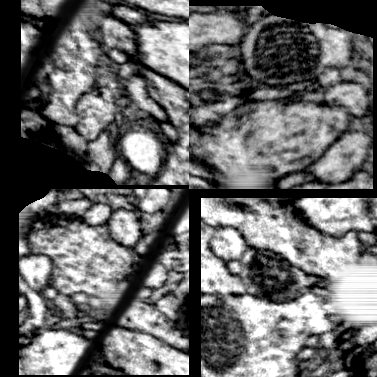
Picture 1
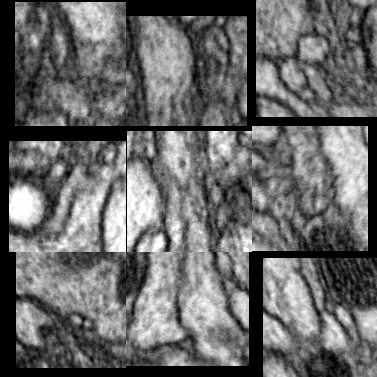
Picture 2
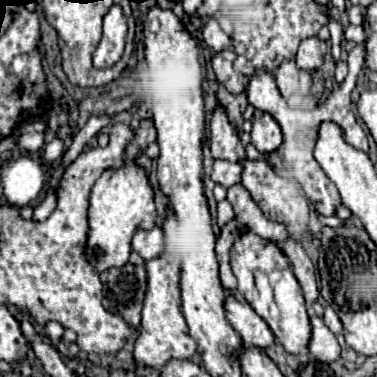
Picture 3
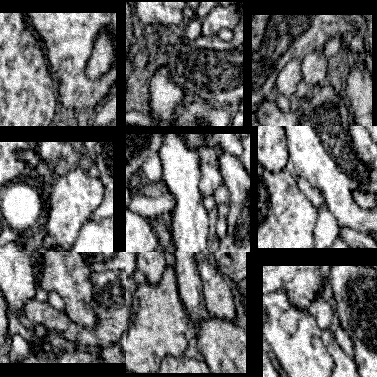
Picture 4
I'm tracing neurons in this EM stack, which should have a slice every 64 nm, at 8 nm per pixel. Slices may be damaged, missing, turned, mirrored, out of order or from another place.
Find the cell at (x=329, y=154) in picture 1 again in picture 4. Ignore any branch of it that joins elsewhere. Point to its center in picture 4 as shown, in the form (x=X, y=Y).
(x=220, y=301)

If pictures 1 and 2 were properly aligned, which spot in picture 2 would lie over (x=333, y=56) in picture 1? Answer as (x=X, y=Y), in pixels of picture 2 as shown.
(x=364, y=317)

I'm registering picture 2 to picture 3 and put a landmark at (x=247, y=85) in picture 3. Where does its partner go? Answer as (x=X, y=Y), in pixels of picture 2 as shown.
(x=241, y=98)

